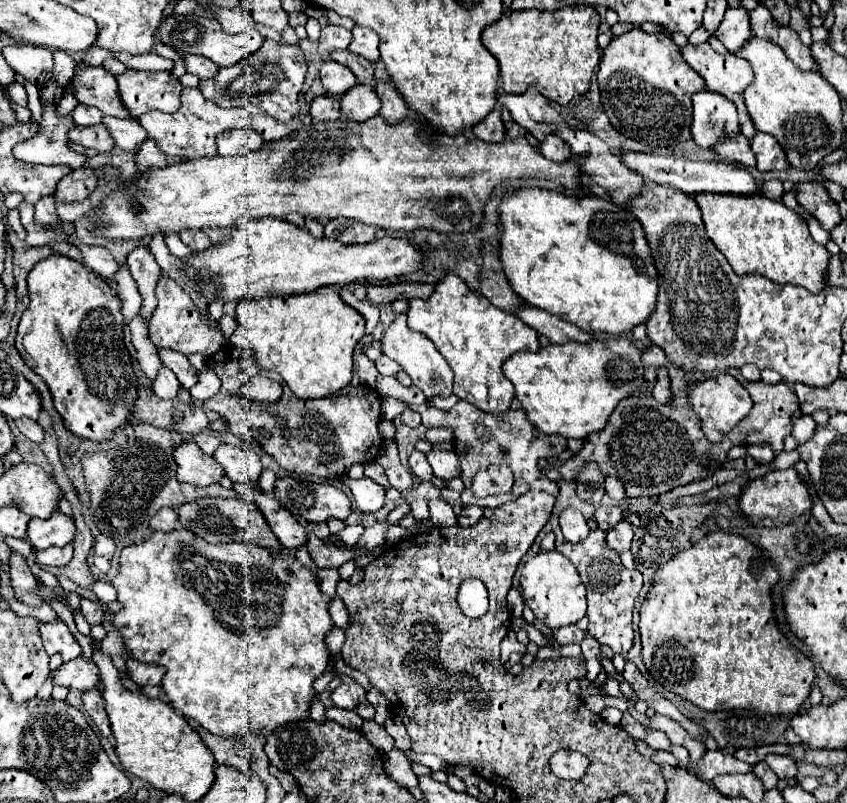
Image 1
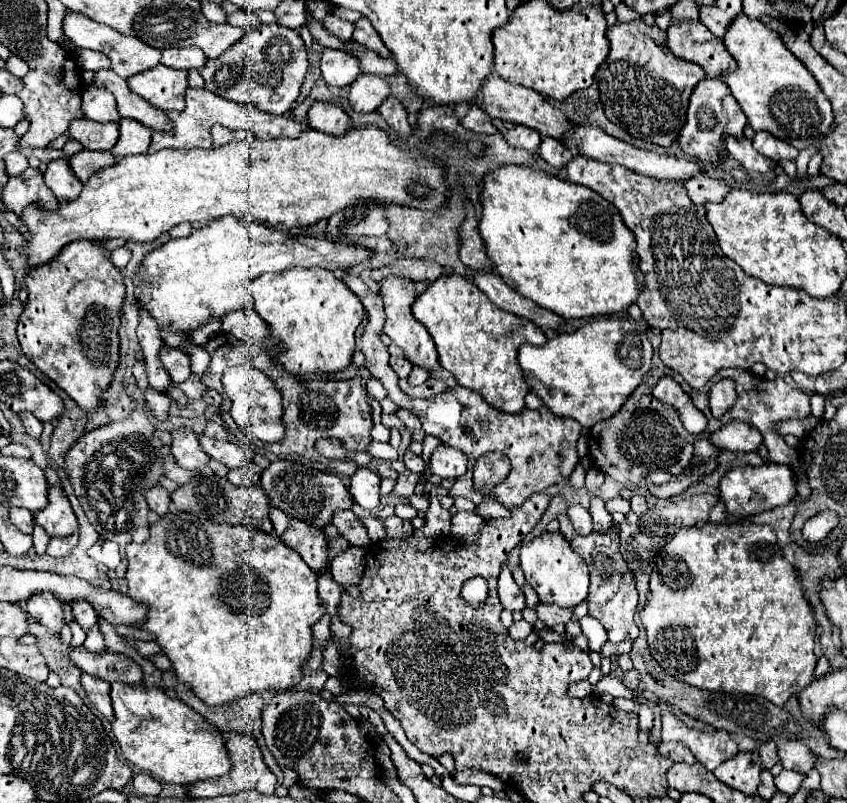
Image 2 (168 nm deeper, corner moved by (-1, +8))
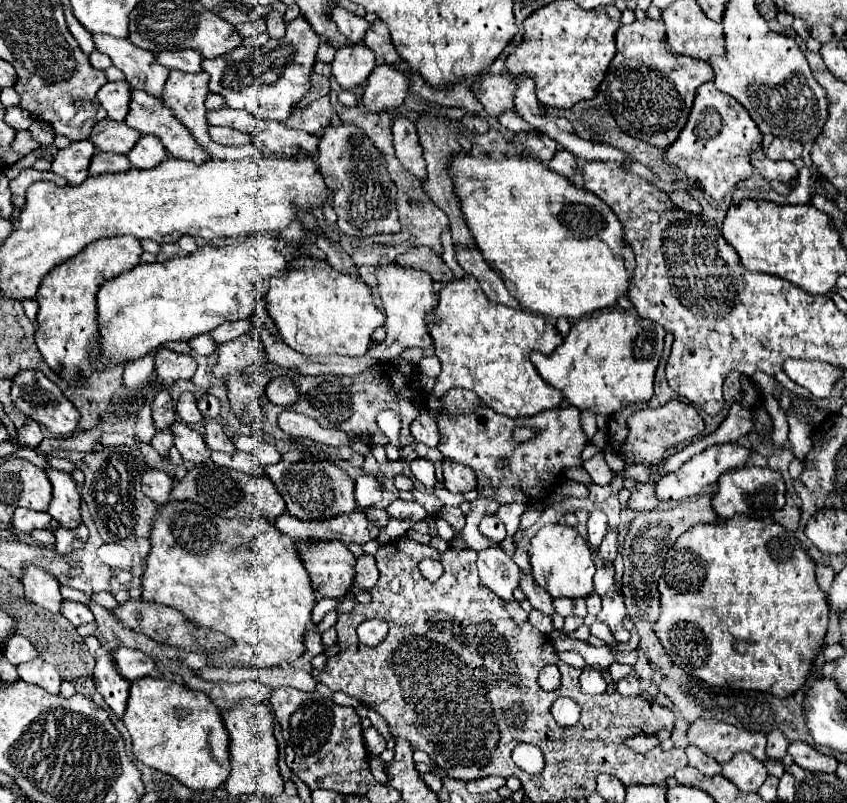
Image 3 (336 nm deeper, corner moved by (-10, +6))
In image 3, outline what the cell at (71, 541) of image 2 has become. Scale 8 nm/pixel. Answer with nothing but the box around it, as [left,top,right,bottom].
[55,525,87,553]

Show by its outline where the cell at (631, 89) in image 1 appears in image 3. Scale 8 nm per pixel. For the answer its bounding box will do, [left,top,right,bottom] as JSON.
[601,19,713,149]

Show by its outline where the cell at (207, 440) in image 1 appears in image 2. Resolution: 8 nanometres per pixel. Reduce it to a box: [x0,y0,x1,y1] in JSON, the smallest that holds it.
[204,421,228,439]

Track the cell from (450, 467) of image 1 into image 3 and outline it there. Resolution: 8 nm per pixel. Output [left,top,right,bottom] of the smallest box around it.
[443,461,477,493]

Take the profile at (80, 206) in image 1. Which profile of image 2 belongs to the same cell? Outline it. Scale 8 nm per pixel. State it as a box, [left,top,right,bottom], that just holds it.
[44,159,82,201]

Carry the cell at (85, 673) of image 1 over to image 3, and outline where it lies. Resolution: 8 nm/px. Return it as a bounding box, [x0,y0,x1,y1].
[115,647,155,681]

